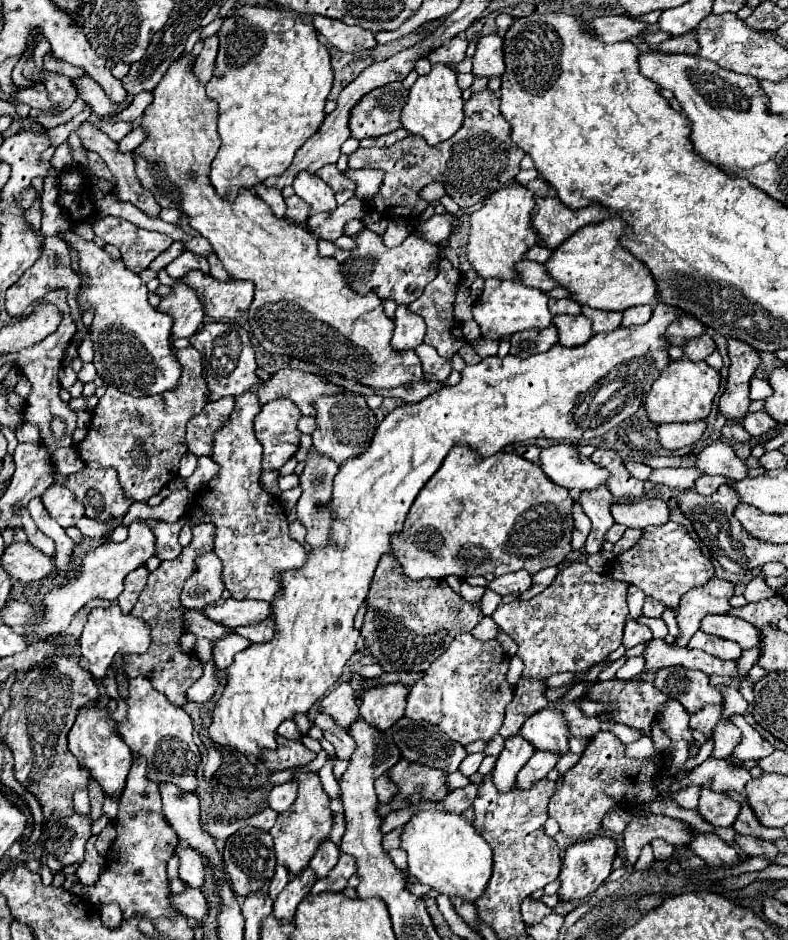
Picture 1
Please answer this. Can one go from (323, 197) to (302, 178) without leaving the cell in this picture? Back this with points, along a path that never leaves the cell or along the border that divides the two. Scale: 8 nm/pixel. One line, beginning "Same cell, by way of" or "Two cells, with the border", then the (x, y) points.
Same cell, by way of (313, 187)

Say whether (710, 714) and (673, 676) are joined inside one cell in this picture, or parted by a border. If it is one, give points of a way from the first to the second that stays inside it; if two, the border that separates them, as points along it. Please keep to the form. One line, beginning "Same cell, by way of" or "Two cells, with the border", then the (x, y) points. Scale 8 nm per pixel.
Two cells, with the border (691, 714), (696, 713), (699, 709), (702, 709), (702, 706), (714, 703), (723, 703)

